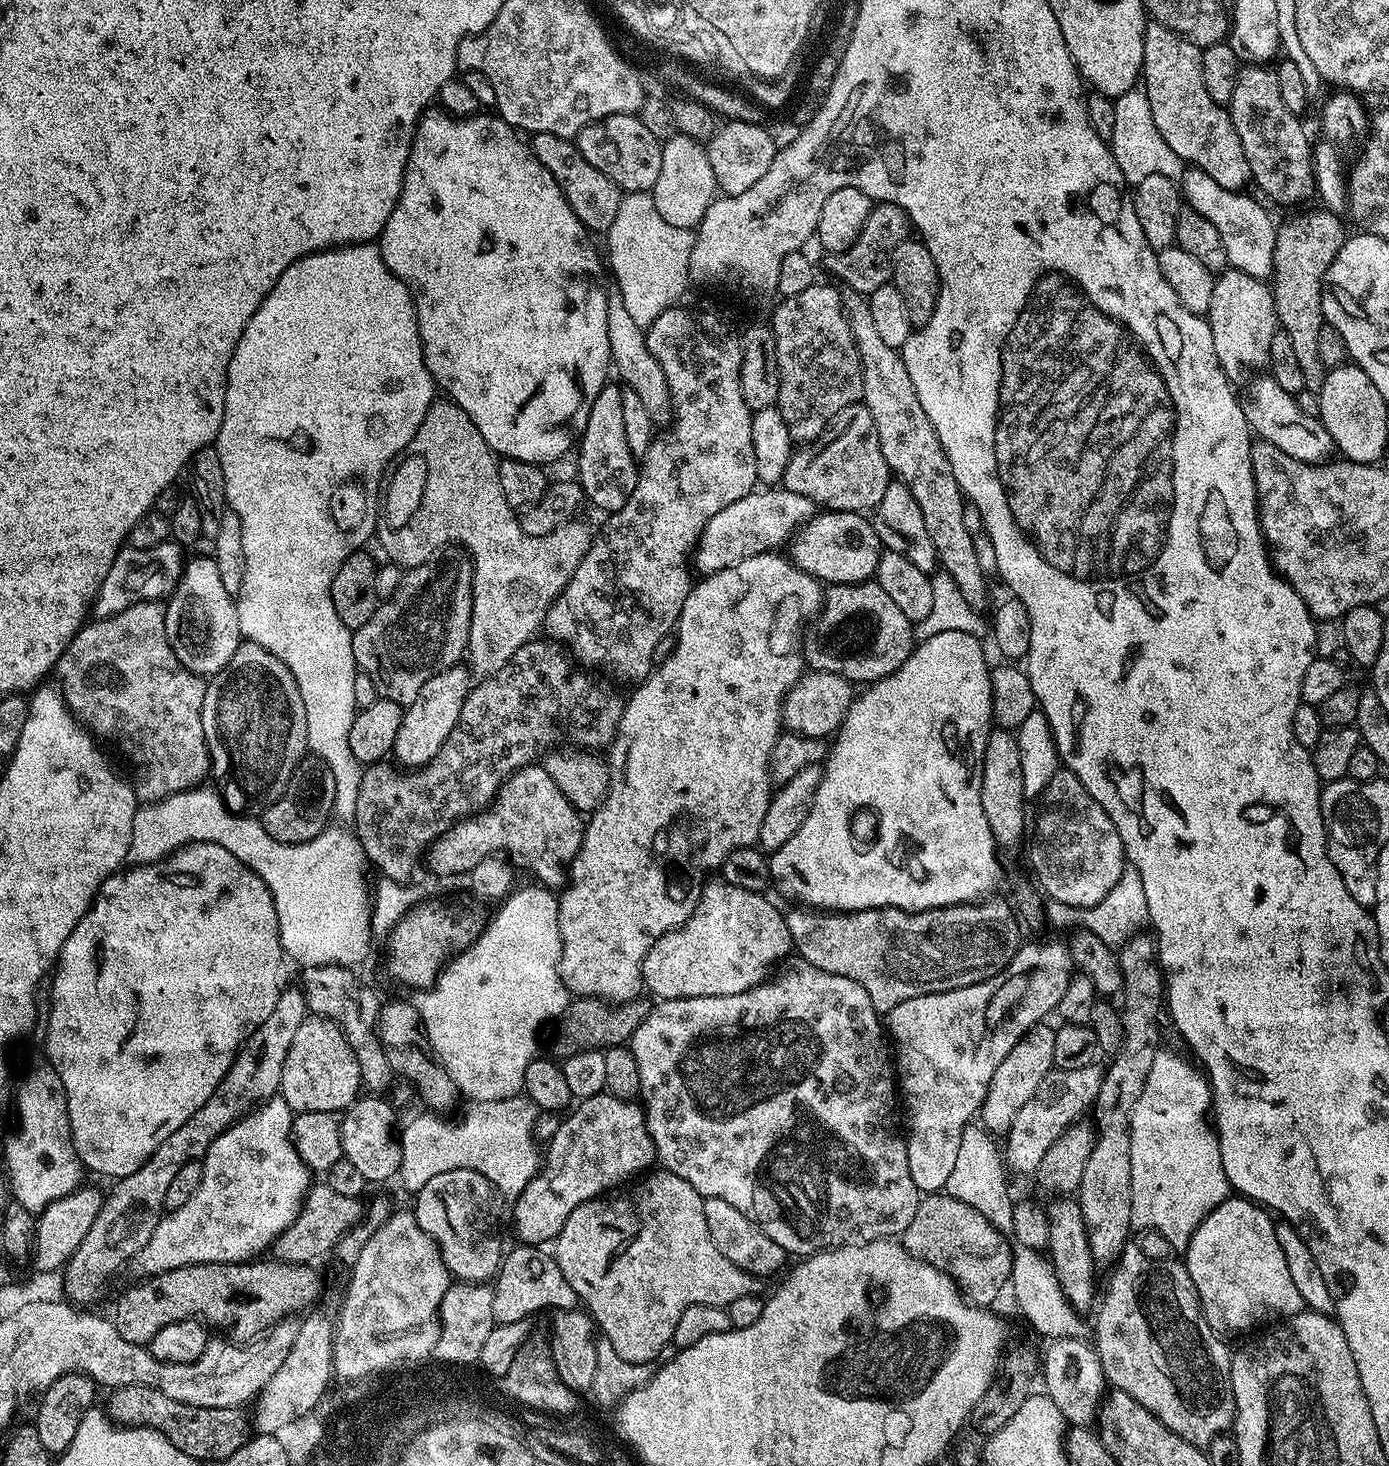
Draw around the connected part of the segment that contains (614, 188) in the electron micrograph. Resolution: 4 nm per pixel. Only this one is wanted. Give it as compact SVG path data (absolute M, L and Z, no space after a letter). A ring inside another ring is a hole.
M537 132L531 137L530 147L532 153L538 158L538 162L542 162L542 166L546 166L546 170L550 170L550 174L554 174L554 178L566 194L574 214L584 223L584 227L588 229L589 233L608 233L610 226L614 226L614 217L618 215L618 206L622 199L620 187L614 182L610 182L610 178L606 178L606 174L602 174L602 170L594 170L594 166L590 166L590 162L586 162L586 158L582 158L582 154L576 149L576 145L571 139Z

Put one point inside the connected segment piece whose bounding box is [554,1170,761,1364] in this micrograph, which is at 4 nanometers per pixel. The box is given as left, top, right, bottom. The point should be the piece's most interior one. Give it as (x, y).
(636, 1261)

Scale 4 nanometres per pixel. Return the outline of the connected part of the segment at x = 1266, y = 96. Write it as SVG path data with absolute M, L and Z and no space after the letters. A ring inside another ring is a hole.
M1249 64L1241 67L1238 78L1234 82L1234 98L1230 105L1230 115L1234 122L1234 130L1238 130L1238 138L1242 142L1242 150L1246 150L1246 162L1250 162L1250 170L1252 171L1251 183L1257 184L1270 199L1276 204L1300 204L1303 200L1313 199L1316 191L1316 170L1314 167L1314 144L1308 141L1308 132L1300 125L1301 117L1295 112L1286 110L1286 105L1282 103L1282 93L1278 90L1278 78L1275 71L1271 67L1262 64Z

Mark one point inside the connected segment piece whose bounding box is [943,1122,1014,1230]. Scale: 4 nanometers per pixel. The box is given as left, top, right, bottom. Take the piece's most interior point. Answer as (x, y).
(978, 1178)

